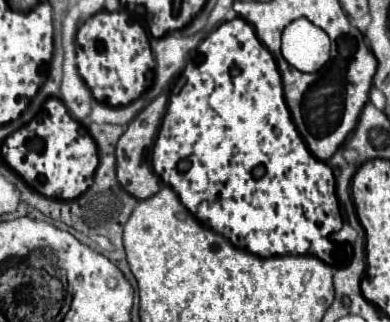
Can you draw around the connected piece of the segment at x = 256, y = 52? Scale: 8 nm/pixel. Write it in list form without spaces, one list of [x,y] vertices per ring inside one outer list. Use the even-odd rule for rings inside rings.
[[[235,18],[231,22],[223,22],[217,30],[213,30],[201,44],[199,48],[191,54],[185,70],[183,70],[187,82],[185,86],[181,88],[181,92],[177,96],[171,96],[169,98],[169,106],[167,106],[167,112],[163,116],[163,124],[159,128],[159,136],[155,140],[155,146],[153,146],[153,170],[155,174],[167,184],[171,186],[179,200],[183,202],[183,206],[205,226],[217,230],[217,234],[223,234],[233,246],[237,244],[239,250],[245,250],[245,252],[251,252],[251,254],[257,254],[261,258],[271,258],[271,256],[283,256],[283,254],[309,254],[309,256],[317,256],[319,260],[327,262],[329,266],[333,268],[341,268],[341,266],[347,266],[349,264],[349,258],[353,258],[353,248],[351,244],[347,242],[341,242],[341,244],[335,244],[331,242],[331,234],[333,232],[339,232],[341,226],[343,226],[343,220],[341,220],[341,214],[337,210],[337,196],[335,196],[335,178],[333,178],[333,172],[331,168],[313,158],[313,154],[309,154],[307,146],[301,142],[297,130],[295,130],[295,124],[291,120],[291,114],[287,110],[287,104],[285,104],[285,98],[283,98],[283,86],[281,86],[281,76],[279,76],[279,70],[277,70],[277,64],[273,60],[273,56],[269,54],[269,50],[257,40],[255,36],[255,30],[251,24],[247,24],[243,18]],[[231,68],[237,68],[239,72],[235,76],[231,76]]]

